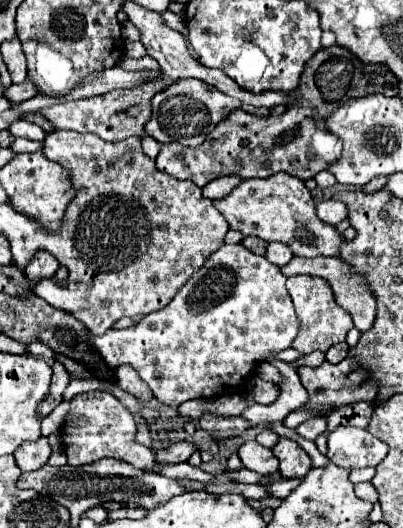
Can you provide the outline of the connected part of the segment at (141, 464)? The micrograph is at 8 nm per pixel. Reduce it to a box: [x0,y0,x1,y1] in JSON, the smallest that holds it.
[60,391,212,483]

